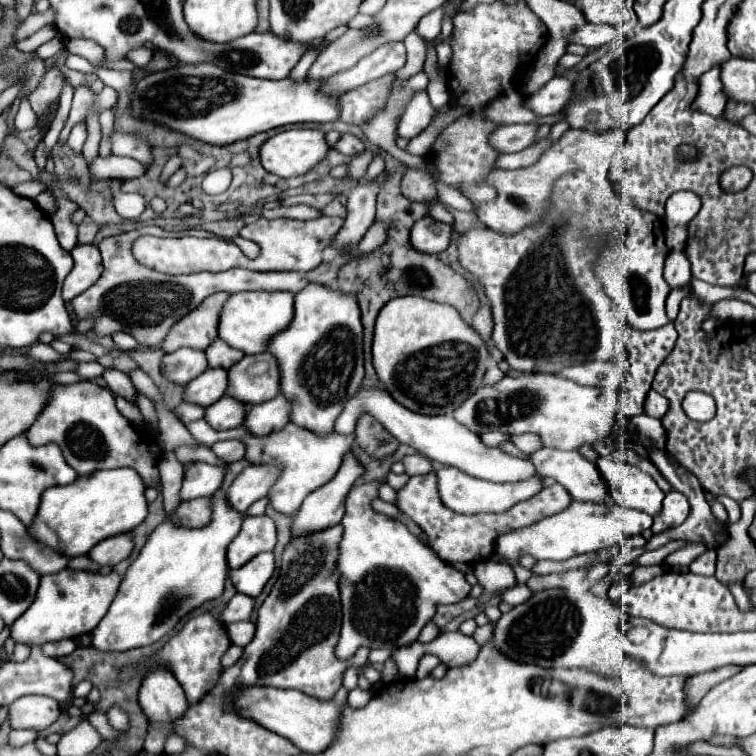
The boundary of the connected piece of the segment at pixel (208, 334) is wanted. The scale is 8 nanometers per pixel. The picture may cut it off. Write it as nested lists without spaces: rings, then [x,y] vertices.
[[[216,293],[210,295],[196,311],[188,313],[180,319],[168,333],[162,349],[172,353],[182,347],[204,349],[208,343],[214,343],[218,337],[218,321],[220,321],[220,307],[228,301],[230,293]]]

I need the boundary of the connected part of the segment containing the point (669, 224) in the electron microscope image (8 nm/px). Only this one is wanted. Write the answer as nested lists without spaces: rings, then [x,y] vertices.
[[[680,191],[674,193],[666,201],[666,245],[676,251],[684,249],[686,237],[688,237],[688,221],[698,213],[700,209],[700,197],[692,191]]]

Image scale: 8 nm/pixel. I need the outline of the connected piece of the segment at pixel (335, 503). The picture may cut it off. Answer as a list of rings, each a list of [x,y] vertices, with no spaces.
[[[352,453],[344,455],[344,461],[332,481],[310,493],[300,511],[294,517],[292,535],[314,533],[332,525],[338,525],[344,517],[344,501],[358,477],[364,475],[364,467]]]

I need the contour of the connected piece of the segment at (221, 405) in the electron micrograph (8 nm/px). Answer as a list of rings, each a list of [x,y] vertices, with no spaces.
[[[224,395],[220,401],[206,409],[204,419],[208,419],[214,429],[234,429],[244,423],[244,415],[244,403],[236,403],[236,399],[228,399],[228,395]]]

